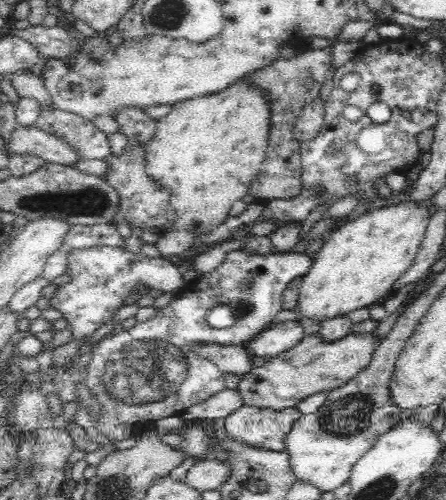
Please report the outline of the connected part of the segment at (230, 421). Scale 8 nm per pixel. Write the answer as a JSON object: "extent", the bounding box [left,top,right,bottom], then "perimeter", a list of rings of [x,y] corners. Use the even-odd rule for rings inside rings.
{"extent":[226,405,301,451],"perimeter":[[[242,405],[226,416],[226,438],[244,441],[255,448],[286,451],[286,438],[301,417],[296,407],[274,410]]]}

